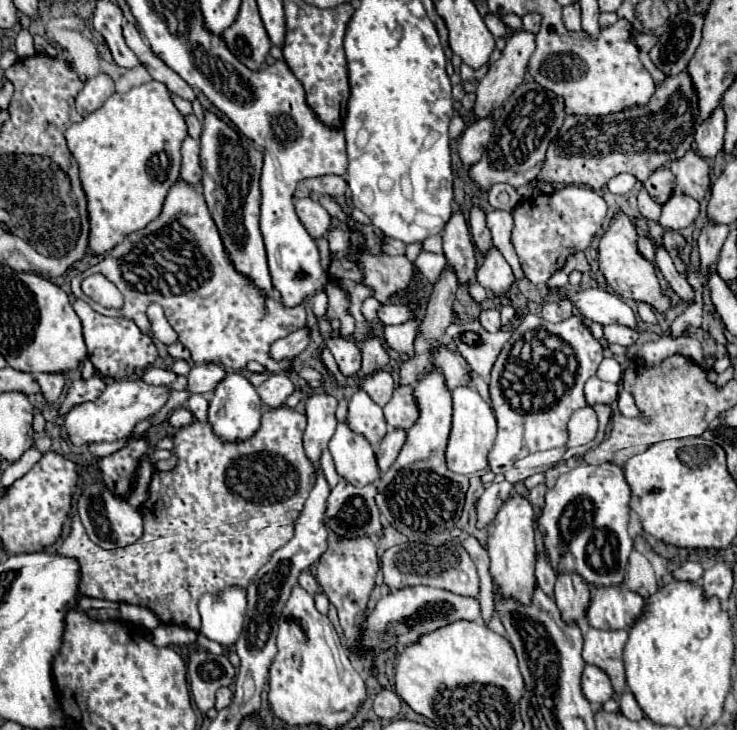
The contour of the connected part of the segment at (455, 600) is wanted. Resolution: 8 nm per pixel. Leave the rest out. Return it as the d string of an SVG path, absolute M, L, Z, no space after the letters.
M404 587L392 591L390 595L382 597L374 611L370 611L362 623L362 649L378 649L384 651L388 647L402 649L410 643L416 643L422 633L434 631L458 619L466 621L480 621L480 603L472 597L454 595L446 589L436 587Z

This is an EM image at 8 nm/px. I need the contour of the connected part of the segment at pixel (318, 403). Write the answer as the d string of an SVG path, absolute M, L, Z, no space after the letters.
M314 395L306 401L308 427L304 431L304 451L316 469L320 469L318 465L320 453L324 447L328 447L328 441L338 425L334 417L336 405L338 405L336 399L330 395Z

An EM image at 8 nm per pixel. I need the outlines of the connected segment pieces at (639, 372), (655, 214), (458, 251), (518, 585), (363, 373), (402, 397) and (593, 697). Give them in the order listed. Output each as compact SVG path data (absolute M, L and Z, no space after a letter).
M672 355L662 365L638 367L636 371L628 367L624 373L624 389L628 389L634 395L636 407L642 409L644 419L612 417L610 437L584 455L584 461L588 465L602 465L606 461L624 465L626 459L646 451L650 445L658 441L700 437L708 425L708 407L718 395L714 385L704 379L702 367L684 355Z
M642 188L637 196L638 208L644 217L659 221L662 207L655 203L648 195L645 188Z
M456 209L442 231L444 239L444 255L452 269L458 275L458 283L470 283L476 277L476 259L474 259L474 245L470 239L468 223L460 209Z
M516 495L510 497L494 521L488 527L488 555L490 555L490 575L498 589L500 597L510 597L510 601L522 601L530 605L530 597L534 597L534 567L536 567L536 523L532 505Z
M370 335L366 337L366 341L362 341L362 367L356 373L356 377L368 377L370 373L384 369L388 361L390 357L384 347L384 341L378 335Z
M398 385L392 399L384 405L386 423L400 429L410 429L418 419L418 403L414 401L414 387Z
M586 665L584 667L582 693L592 705L600 705L600 703L604 703L604 701L614 697L614 689L610 685L608 675L602 669L594 667L594 665Z

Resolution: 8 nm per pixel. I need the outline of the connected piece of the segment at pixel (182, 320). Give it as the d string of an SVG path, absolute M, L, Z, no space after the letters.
M182 179L170 189L162 215L156 221L130 233L100 263L72 277L72 293L78 299L86 301L80 283L94 273L108 277L124 295L122 309L108 309L92 301L94 311L112 317L124 315L146 333L146 309L150 303L160 303L168 323L178 333L180 343L190 349L196 365L216 363L232 371L242 371L248 361L258 361L268 371L280 371L290 361L274 361L270 357L270 345L306 323L304 305L286 309L282 301L258 293L250 277L242 277L230 265L230 257L226 257L226 247L222 245L204 197Z

